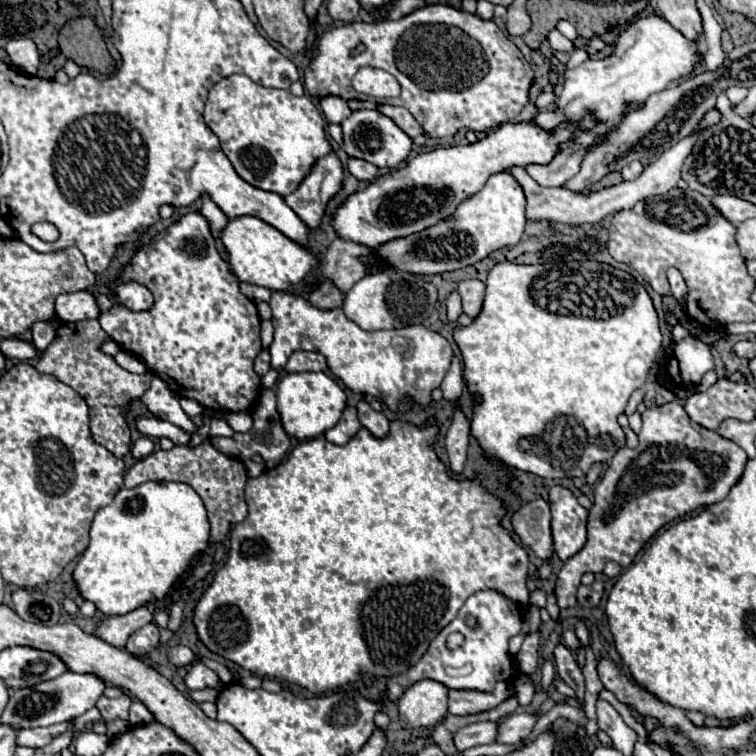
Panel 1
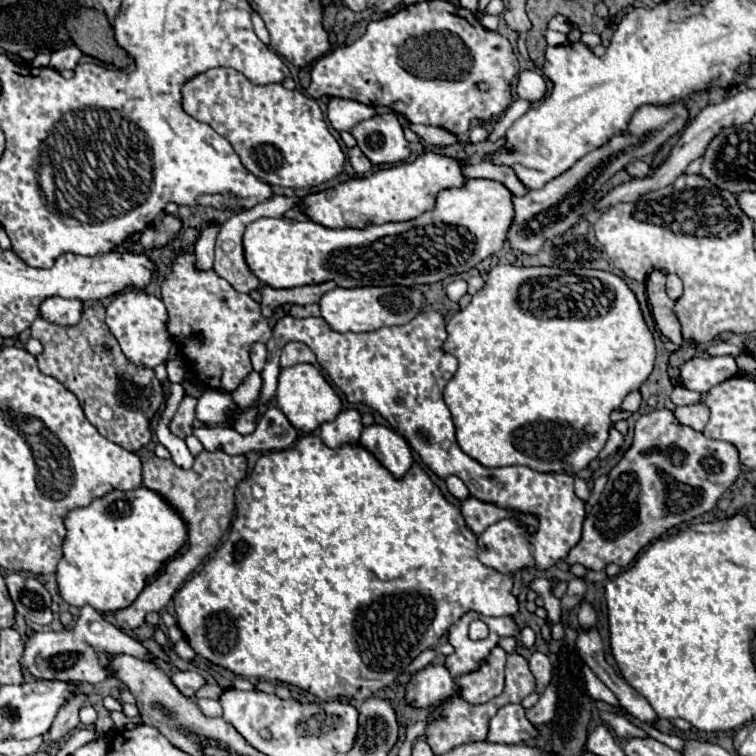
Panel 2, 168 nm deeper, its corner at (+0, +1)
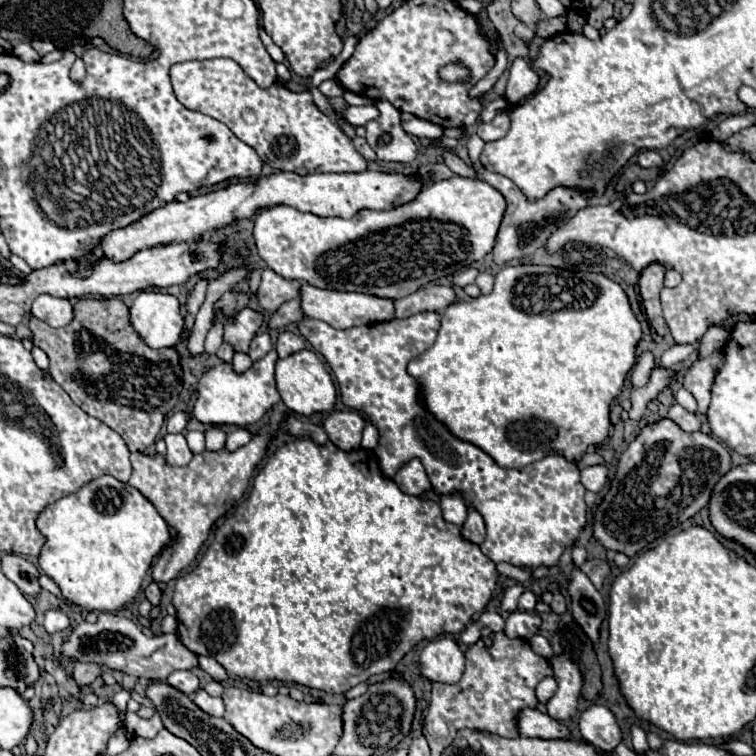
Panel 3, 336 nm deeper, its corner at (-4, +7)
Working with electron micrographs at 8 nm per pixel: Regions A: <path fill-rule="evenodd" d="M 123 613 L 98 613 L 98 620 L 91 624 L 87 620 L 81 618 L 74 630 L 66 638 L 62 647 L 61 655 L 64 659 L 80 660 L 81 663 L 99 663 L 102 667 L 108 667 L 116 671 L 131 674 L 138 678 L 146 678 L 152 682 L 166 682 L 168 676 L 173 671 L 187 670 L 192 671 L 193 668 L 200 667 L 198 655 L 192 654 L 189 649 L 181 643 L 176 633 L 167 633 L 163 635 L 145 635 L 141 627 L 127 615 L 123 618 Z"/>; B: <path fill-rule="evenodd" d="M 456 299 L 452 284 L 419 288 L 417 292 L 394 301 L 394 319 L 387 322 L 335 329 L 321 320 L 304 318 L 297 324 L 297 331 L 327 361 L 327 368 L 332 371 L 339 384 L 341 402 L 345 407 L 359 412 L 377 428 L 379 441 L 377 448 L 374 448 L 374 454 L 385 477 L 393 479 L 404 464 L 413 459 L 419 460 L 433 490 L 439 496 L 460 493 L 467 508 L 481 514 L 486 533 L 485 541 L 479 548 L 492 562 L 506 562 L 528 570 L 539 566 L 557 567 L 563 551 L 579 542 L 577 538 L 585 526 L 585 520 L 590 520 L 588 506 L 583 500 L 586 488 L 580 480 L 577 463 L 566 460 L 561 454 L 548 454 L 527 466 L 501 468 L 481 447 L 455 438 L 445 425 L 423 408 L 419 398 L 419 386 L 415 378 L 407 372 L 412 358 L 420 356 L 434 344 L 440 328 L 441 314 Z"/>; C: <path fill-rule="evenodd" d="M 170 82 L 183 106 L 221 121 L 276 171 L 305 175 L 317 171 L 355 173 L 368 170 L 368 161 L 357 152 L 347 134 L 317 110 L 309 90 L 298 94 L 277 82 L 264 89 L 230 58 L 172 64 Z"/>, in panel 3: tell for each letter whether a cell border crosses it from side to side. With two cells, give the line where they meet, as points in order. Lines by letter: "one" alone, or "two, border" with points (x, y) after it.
A: one
B: two, border (440, 314), (436, 311), (421, 311), (403, 319), (394, 319)
C: one

